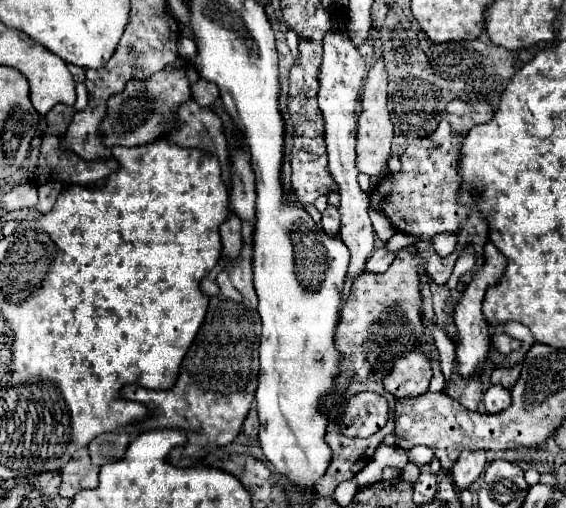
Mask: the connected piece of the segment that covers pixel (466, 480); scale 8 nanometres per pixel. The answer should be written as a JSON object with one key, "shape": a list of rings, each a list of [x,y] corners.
{"shape":[[[462,451],[458,461],[452,467],[454,485],[462,489],[470,489],[470,485],[480,477],[486,467],[486,453],[484,451]]]}

